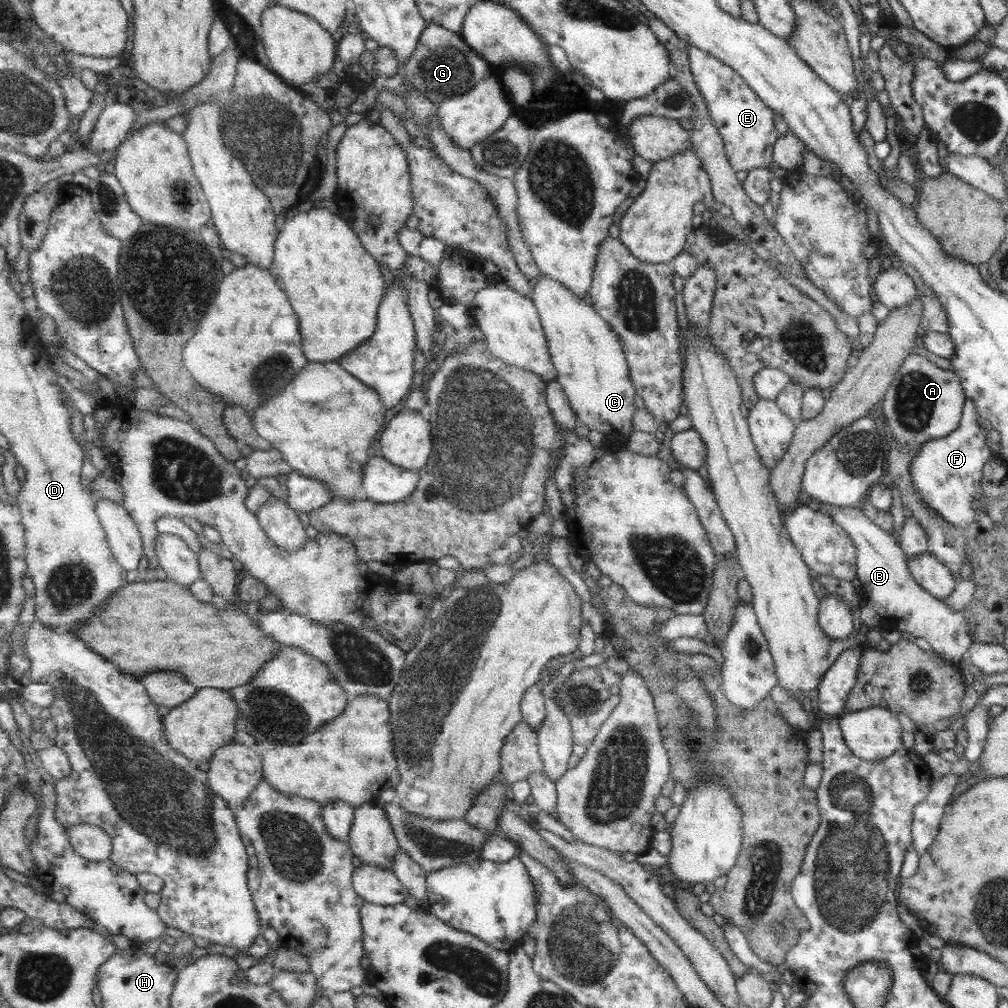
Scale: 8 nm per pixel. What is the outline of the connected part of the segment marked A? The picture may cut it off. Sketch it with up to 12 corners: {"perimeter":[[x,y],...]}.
{"perimeter":[[912,352],[880,412],[915,448],[954,432],[960,378]]}

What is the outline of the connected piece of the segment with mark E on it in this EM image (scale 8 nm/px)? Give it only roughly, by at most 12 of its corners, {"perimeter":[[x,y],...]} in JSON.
{"perimeter":[[689,49],[736,172],[769,169],[775,113],[730,65]]}

